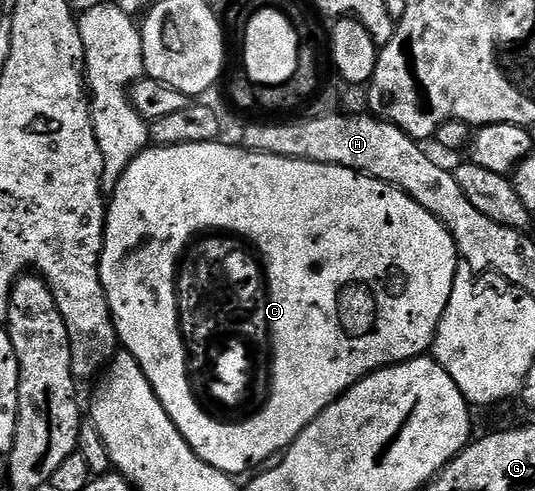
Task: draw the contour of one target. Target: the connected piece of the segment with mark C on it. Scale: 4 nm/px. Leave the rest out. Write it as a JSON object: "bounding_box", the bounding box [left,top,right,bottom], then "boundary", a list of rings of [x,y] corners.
{"bounding_box":[101,140,459,475],"boundary":[[[215,140],[207,143],[191,143],[190,145],[147,147],[130,163],[127,171],[123,171],[115,191],[108,198],[105,210],[105,242],[101,252],[101,282],[103,283],[103,291],[107,295],[107,303],[113,316],[120,348],[131,354],[139,363],[139,367],[143,367],[143,375],[147,375],[159,403],[163,403],[163,407],[167,411],[171,423],[175,423],[179,435],[183,435],[183,439],[187,439],[187,443],[193,448],[195,455],[199,455],[199,459],[203,459],[219,471],[238,475],[237,473],[247,472],[252,465],[262,464],[261,466],[264,466],[266,464],[264,461],[268,457],[274,456],[273,458],[276,458],[278,454],[288,449],[293,440],[327,406],[332,405],[337,398],[342,397],[351,386],[359,383],[367,375],[371,375],[377,369],[385,369],[388,365],[398,365],[416,357],[426,356],[432,350],[433,340],[439,327],[439,319],[443,319],[443,311],[447,311],[447,299],[451,299],[451,287],[455,283],[459,258],[455,243],[443,227],[443,223],[439,223],[439,219],[435,219],[435,215],[431,215],[431,211],[419,207],[419,203],[415,203],[415,199],[411,199],[403,190],[395,188],[394,185],[388,185],[385,181],[369,177],[365,173],[357,173],[347,167],[324,165],[318,161],[300,161],[297,157],[255,153],[244,147],[236,149],[233,145],[221,144],[220,140]]]}

